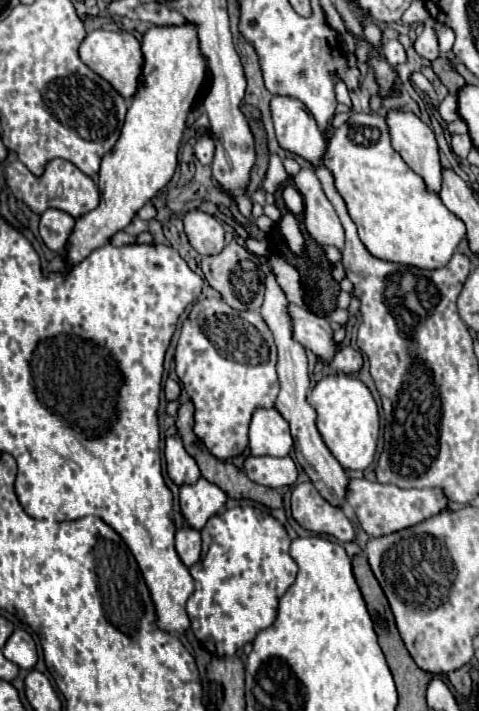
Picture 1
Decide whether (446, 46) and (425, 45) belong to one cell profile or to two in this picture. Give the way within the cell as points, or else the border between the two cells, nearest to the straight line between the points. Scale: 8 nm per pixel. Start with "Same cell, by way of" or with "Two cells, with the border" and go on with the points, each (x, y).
Two cells, with the border (434, 20), (433, 29), (436, 33), (439, 42), (440, 56)

